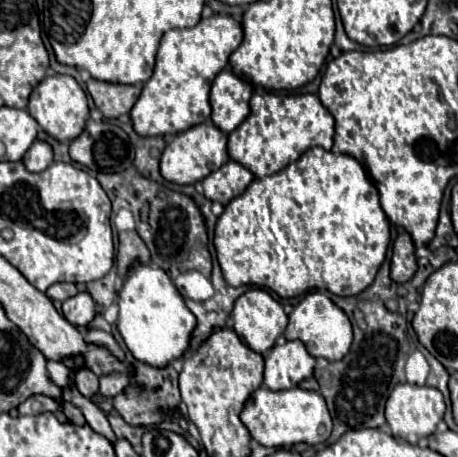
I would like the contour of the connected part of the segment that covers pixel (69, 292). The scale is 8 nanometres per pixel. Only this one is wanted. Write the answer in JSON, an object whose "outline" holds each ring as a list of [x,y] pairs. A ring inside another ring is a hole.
{"outline":[[[57,282],[57,284],[49,286],[49,288],[45,290],[45,294],[47,294],[51,300],[63,302],[63,300],[75,296],[75,294],[77,294],[77,288],[75,288],[75,284],[67,284],[67,282],[63,284],[63,282]]]}

